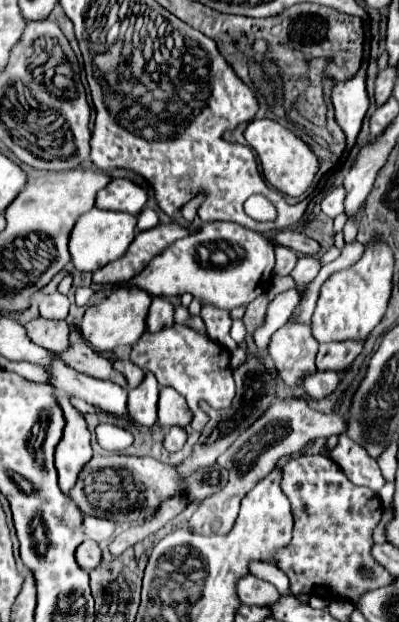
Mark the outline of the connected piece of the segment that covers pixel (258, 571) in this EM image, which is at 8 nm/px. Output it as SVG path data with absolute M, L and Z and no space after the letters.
M250 561L248 569L250 569L250 573L254 577L260 577L262 581L272 583L278 591L290 593L290 589L288 589L288 577L276 565L272 565L268 561Z

